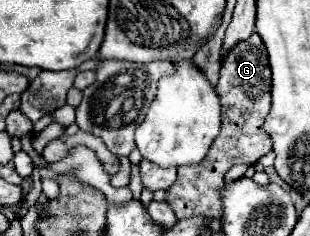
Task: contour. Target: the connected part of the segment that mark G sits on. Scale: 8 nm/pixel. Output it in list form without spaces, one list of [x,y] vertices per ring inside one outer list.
[[[258,34],[238,42],[222,62],[220,82],[216,92],[222,104],[222,128],[212,142],[204,162],[196,166],[180,166],[176,182],[166,190],[168,206],[172,206],[178,220],[190,218],[196,214],[220,218],[220,194],[224,190],[224,174],[236,164],[254,166],[264,154],[272,150],[270,136],[264,132],[262,124],[270,112],[270,66],[268,54]]]

